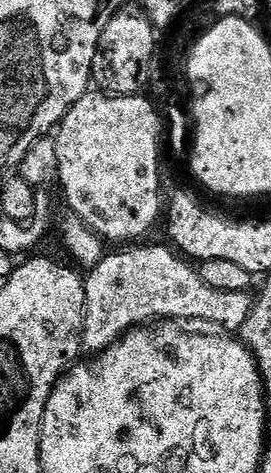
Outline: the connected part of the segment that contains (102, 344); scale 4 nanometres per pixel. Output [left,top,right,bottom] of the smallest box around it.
[81,245,254,352]

